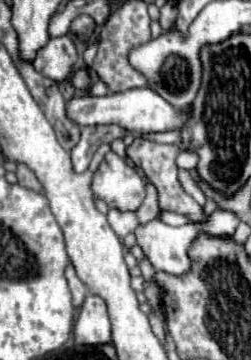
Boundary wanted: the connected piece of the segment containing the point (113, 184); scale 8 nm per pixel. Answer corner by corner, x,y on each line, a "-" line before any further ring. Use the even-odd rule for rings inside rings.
109,151
93,173
93,193
105,199
109,207
137,211
145,199
145,185
135,169
127,167
119,155

